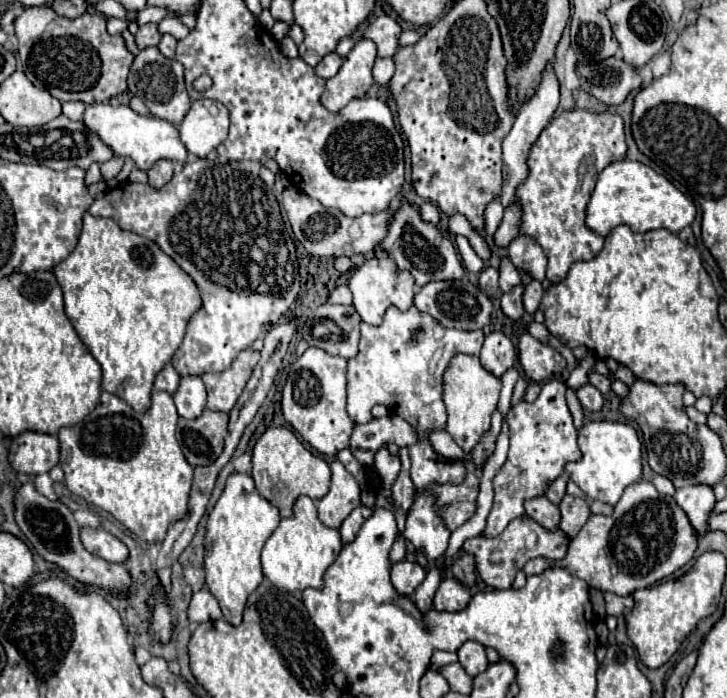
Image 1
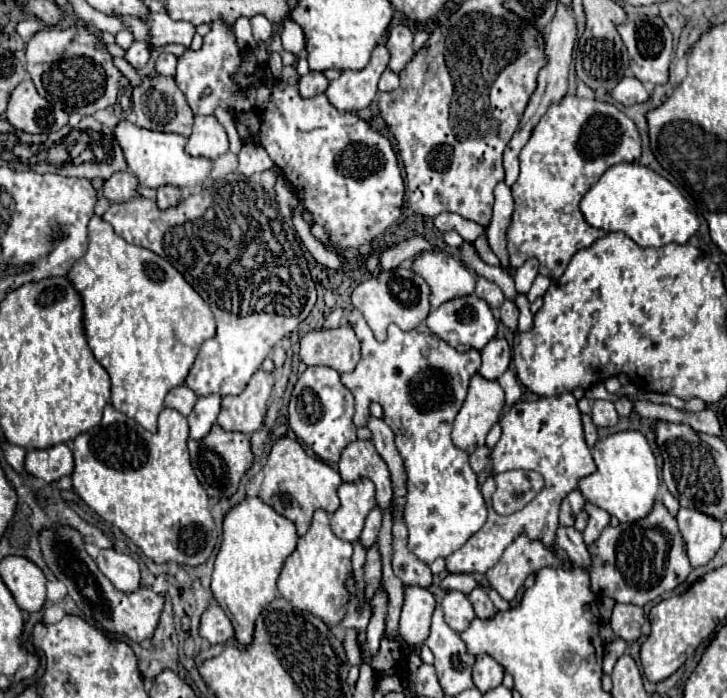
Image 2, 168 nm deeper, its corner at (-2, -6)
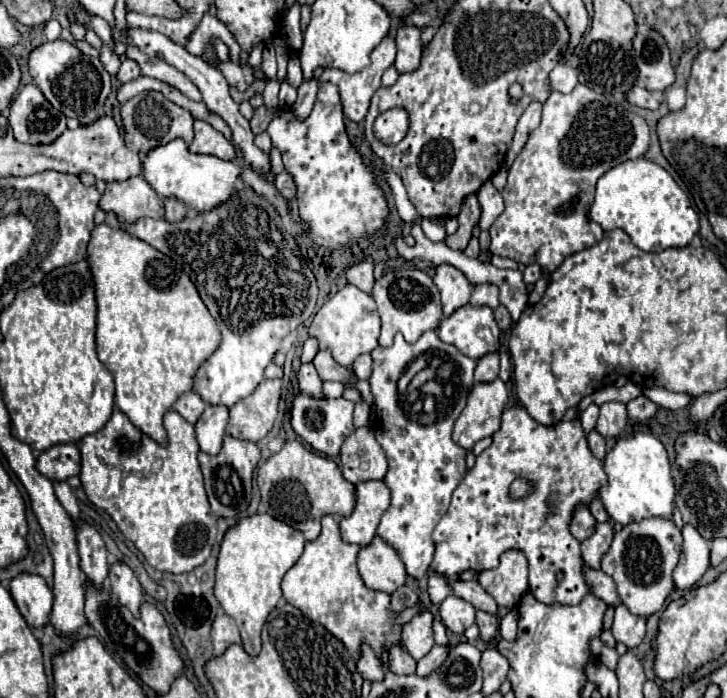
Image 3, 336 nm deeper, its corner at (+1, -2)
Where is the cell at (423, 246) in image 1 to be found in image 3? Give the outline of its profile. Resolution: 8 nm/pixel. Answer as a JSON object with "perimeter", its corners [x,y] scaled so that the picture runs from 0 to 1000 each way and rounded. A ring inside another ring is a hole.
{"perimeter":[[[602,378],[597,384],[597,407],[605,415],[611,453],[619,453],[627,441],[644,436],[649,413],[652,413],[644,404],[644,398],[619,378]]]}

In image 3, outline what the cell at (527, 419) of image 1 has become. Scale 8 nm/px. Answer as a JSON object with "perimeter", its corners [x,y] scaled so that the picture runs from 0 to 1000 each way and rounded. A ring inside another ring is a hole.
{"perimeter":[[[704,582],[691,590],[691,610],[677,625],[677,639],[669,642],[660,653],[655,653],[652,670],[644,673],[641,685],[630,693],[630,699],[622,708],[622,722],[616,728],[616,736],[602,748],[597,756],[594,771],[600,774],[600,791],[594,817],[613,828],[624,828],[638,817],[663,819],[671,814],[682,814],[685,799],[691,791],[710,785],[718,788],[729,799],[729,848],[751,865],[770,862],[770,865],[795,865],[812,845],[803,837],[803,825],[798,819],[798,777],[781,762],[781,748],[787,742],[787,734],[795,722],[812,719],[820,708],[825,693],[831,693],[834,679],[828,673],[828,662],[812,648],[806,636],[806,619],[798,607],[798,599],[792,602],[770,602],[759,610],[740,607],[721,582]],[[707,685],[729,685],[735,691],[737,705],[732,705],[721,716],[693,716],[693,708],[699,705],[699,696]],[[773,817],[776,828],[773,834],[765,834],[765,819]]]}

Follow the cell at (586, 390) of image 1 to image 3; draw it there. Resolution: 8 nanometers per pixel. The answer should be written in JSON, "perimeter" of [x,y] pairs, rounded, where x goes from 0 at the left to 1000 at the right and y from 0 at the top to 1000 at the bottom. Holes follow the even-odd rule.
{"perimeter":[[[831,576],[825,582],[825,596],[820,605],[820,616],[836,628],[850,625],[861,610],[861,579],[856,576]]]}

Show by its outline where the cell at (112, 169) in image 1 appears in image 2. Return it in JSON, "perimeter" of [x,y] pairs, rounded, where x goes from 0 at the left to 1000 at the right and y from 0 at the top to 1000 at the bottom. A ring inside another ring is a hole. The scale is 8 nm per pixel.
{"perimeter":[[[161,246],[142,264],[142,278],[150,289],[164,292],[188,281],[191,261],[180,246]]]}

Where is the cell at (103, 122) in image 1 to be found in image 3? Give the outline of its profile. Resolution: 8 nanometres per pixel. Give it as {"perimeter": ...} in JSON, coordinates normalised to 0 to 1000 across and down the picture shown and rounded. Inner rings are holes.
{"perimeter":[[[248,198],[209,212],[195,226],[195,252],[217,275],[217,281],[242,281],[253,292],[261,292],[270,304],[286,304],[286,298],[297,298],[297,292],[314,287],[314,281],[325,275],[322,261],[327,258],[330,244],[327,232],[303,229],[286,221],[264,221]]]}

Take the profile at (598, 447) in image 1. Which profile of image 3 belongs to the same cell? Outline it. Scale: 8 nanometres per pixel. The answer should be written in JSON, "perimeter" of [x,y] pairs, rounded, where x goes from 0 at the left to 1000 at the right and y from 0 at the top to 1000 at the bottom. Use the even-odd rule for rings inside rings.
{"perimeter":[[[869,619],[847,630],[842,645],[834,648],[828,659],[836,693],[823,702],[825,719],[836,739],[856,754],[864,748],[878,748],[897,739],[924,739],[927,728],[927,699],[916,642],[905,628],[891,619]]]}

